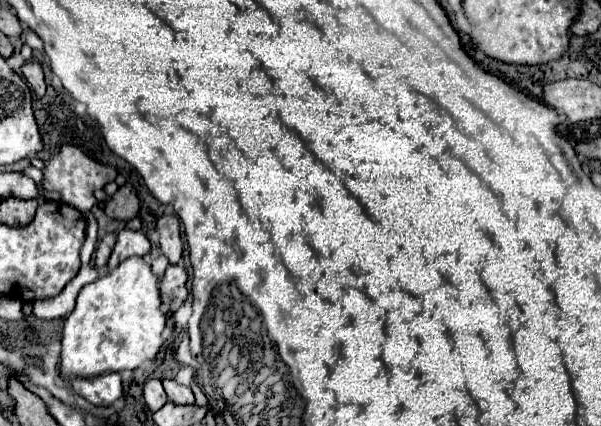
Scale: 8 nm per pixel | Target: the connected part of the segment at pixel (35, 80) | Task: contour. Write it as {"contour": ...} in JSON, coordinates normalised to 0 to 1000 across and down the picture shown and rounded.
{"contour":[[[45,146],[38,160],[35,160],[42,188],[52,197],[52,207],[58,211],[62,230],[68,230],[75,221],[75,188],[72,188],[72,164],[68,164],[68,150],[65,146]]]}

